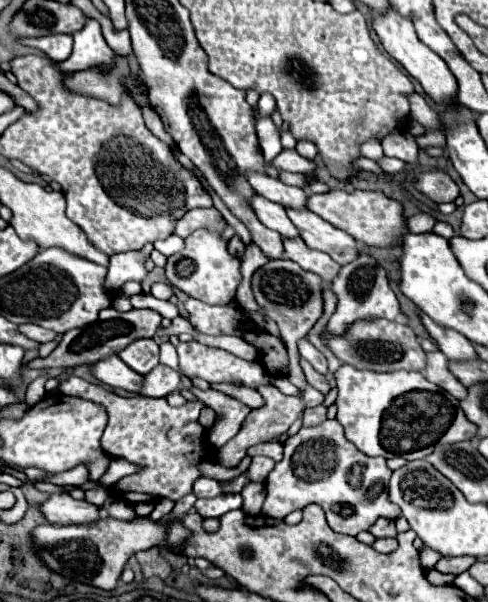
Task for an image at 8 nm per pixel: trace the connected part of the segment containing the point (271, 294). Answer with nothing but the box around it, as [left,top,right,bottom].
[252,259,322,387]

